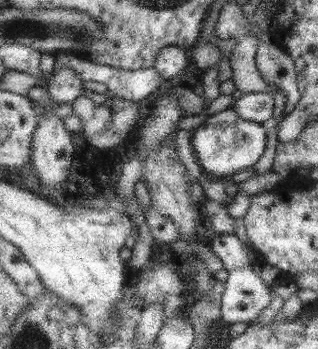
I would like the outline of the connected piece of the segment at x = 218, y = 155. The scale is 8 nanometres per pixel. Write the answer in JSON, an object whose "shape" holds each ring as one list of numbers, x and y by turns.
{"shape":[[232,106,208,118,193,133,192,144,203,172,219,180,254,166,268,150,268,130,260,123,240,118,238,111]]}

